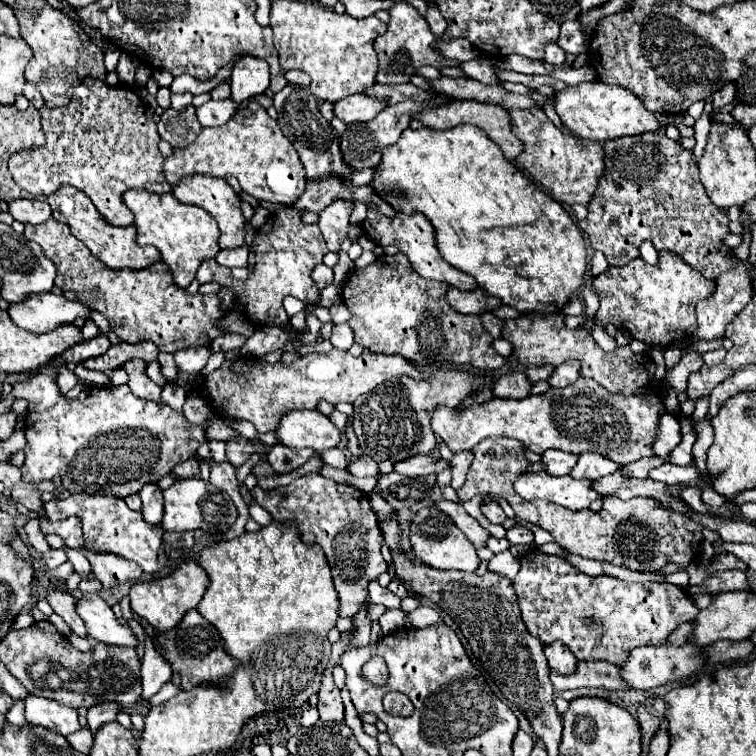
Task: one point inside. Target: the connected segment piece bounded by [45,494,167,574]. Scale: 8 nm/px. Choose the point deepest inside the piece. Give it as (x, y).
(108, 525)

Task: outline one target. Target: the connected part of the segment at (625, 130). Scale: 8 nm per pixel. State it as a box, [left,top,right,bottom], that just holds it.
[555,82,661,144]

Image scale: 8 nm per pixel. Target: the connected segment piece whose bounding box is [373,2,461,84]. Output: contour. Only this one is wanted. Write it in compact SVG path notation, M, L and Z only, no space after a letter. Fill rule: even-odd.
M395 2L393 8L389 10L391 20L389 20L389 30L385 36L379 36L373 44L377 56L379 56L379 72L377 72L377 82L379 84L405 84L409 78L421 68L421 66L435 66L435 68L445 68L445 66L459 66L461 62L457 60L447 60L437 52L437 38L429 30L425 18L407 2Z

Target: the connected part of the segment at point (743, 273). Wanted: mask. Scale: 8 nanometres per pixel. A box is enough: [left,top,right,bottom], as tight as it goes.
[697,260,753,340]

